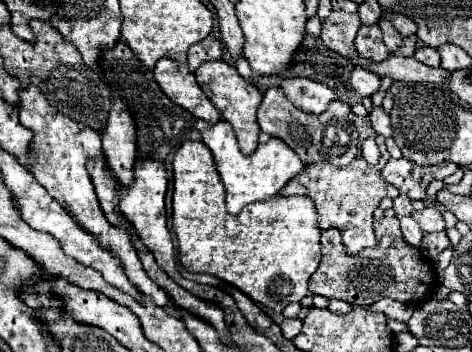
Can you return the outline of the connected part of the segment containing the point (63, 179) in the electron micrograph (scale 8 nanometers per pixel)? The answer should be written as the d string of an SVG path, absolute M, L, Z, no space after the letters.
M34 85L20 91L18 113L20 113L20 123L34 133L34 137L30 141L30 147L28 147L28 167L32 171L32 175L36 177L36 181L54 199L60 199L64 203L66 211L70 211L72 219L78 225L82 225L84 231L94 235L106 251L112 251L112 255L122 261L126 277L144 295L148 295L156 305L164 307L164 291L158 285L154 285L152 279L148 279L148 275L142 271L138 251L136 251L136 247L132 243L132 237L130 237L132 229L128 229L128 223L126 225L112 225L106 219L106 215L104 215L104 211L98 203L92 179L86 171L86 163L90 159L100 159L104 155L102 143L100 143L100 133L92 131L90 127L84 127L82 123L74 123L66 115L56 113L50 107L50 103L46 101L46 97L40 93L40 89L34 87Z

